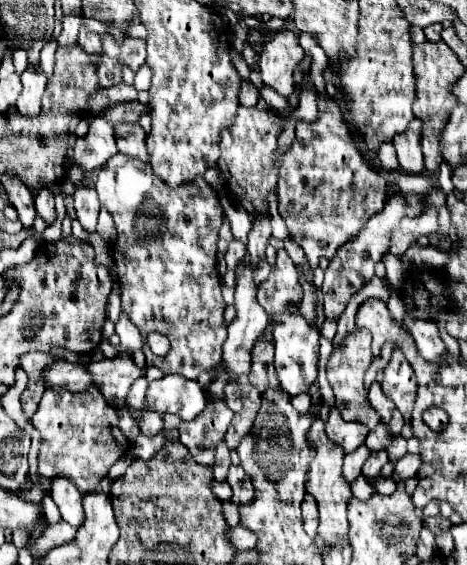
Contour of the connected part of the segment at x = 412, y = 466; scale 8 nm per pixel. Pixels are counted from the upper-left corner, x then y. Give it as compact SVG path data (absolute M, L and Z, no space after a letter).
M405 454L401 460L395 462L395 468L393 468L393 480L399 484L399 482L403 482L403 480L415 476L419 466L421 466L419 454Z

